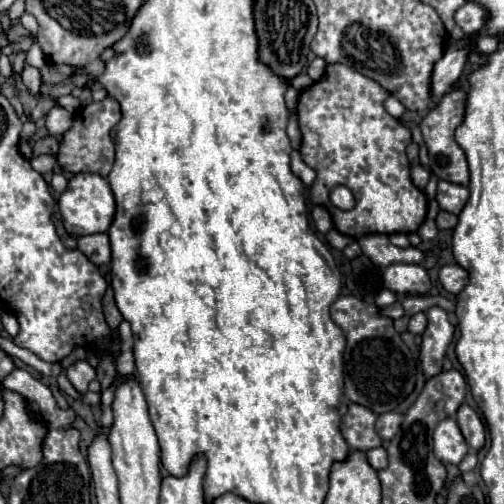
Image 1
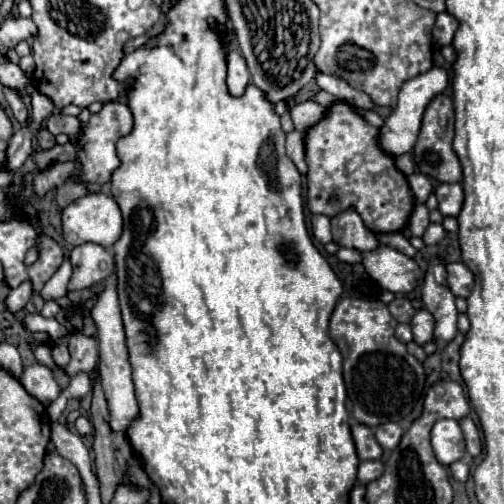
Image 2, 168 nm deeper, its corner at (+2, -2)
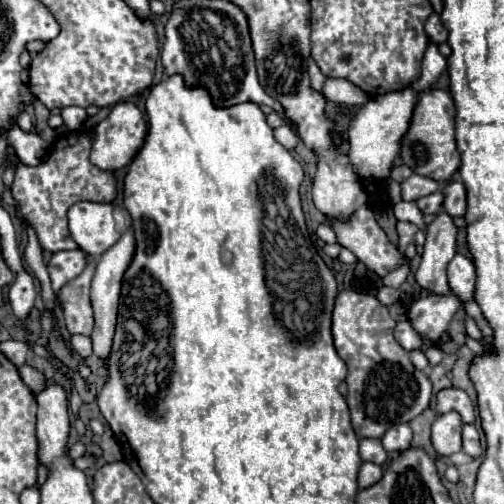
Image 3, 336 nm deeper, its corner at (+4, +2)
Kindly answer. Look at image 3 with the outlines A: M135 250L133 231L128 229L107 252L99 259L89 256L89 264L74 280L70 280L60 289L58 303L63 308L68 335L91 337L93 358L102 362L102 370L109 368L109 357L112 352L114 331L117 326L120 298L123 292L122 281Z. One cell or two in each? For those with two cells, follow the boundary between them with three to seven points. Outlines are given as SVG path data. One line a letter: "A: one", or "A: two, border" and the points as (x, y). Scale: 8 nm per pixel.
A: two, border (96, 260), (89, 294), (94, 320), (91, 336)

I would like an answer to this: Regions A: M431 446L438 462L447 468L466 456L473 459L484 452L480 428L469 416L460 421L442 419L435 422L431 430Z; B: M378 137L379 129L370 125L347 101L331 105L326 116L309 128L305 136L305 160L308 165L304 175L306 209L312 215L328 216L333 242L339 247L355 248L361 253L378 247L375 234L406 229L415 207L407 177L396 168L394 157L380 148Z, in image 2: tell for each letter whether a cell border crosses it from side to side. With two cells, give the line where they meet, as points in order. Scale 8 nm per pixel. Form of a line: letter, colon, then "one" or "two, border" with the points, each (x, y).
A: two, border (459, 421), (464, 438), (466, 455)
B: two, border (331, 219), (339, 211), (351, 206), (362, 222), (375, 233)

